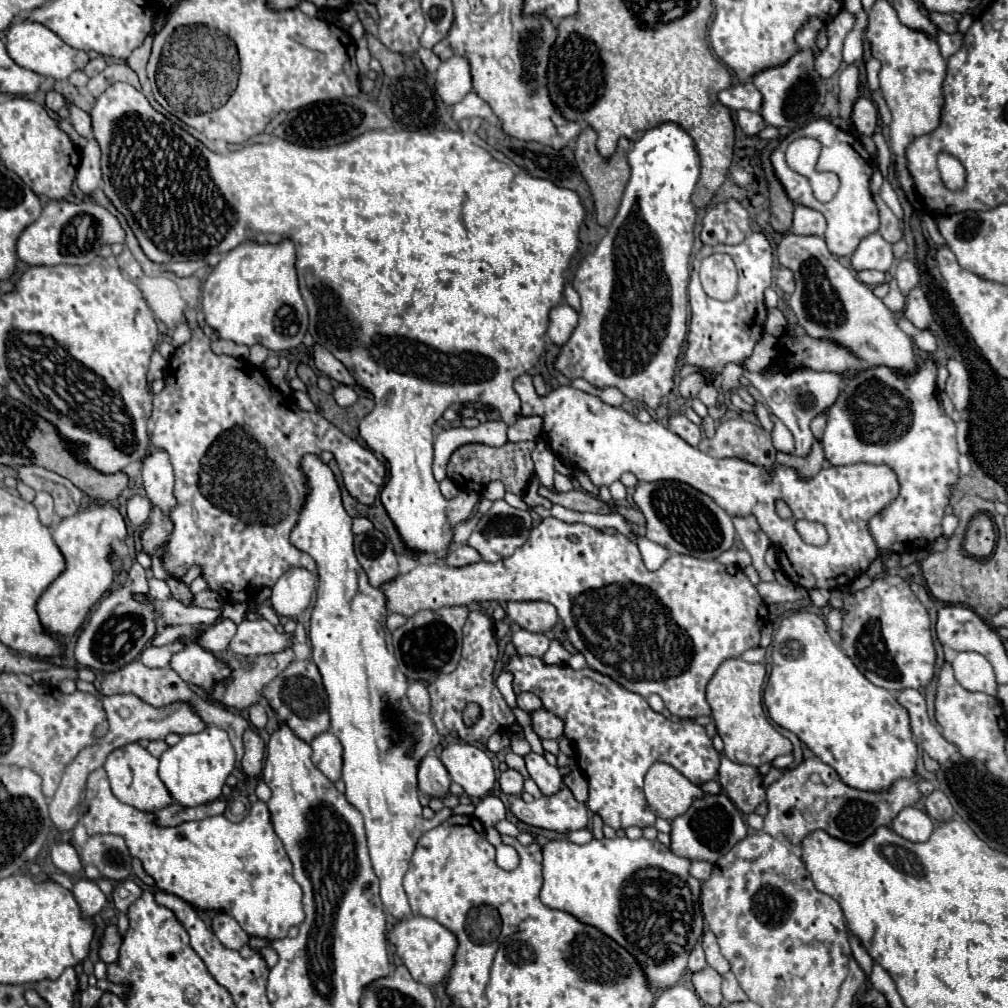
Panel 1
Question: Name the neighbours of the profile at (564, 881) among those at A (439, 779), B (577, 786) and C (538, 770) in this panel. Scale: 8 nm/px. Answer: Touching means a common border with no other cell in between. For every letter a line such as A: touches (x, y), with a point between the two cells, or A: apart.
A: apart
B: apart
C: apart

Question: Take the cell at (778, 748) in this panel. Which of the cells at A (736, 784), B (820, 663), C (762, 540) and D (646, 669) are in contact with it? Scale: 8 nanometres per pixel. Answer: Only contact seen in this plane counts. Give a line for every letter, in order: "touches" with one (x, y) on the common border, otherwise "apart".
A: touches (739, 763)
B: touches (762, 701)
C: apart
D: touches (711, 678)

